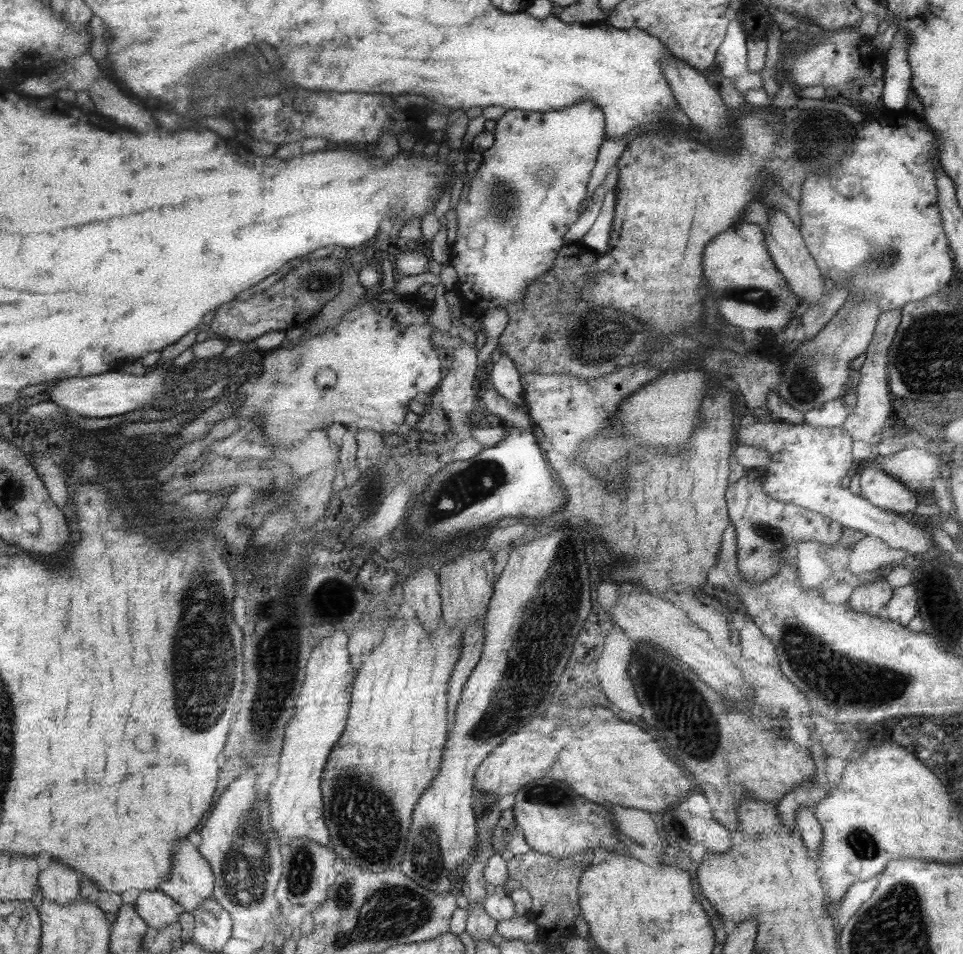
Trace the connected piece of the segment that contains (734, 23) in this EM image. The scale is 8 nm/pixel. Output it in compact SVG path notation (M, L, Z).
M732 18L726 28L726 36L715 55L713 66L721 76L733 79L734 87L740 94L762 86L759 74L751 74L747 70L745 37L739 20Z

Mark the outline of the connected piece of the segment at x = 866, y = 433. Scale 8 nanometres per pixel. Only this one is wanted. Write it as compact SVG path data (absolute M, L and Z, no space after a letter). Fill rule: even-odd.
M900 308L887 310L877 317L877 323L873 330L873 337L869 340L869 344L865 351L865 360L858 370L860 379L854 391L856 394L856 405L847 413L845 420L843 420L839 426L845 429L847 435L851 436L851 439L855 440L855 442L862 440L863 442L869 443L872 447L875 447L877 443L883 440L881 428L883 422L885 422L885 418L889 416L892 410L891 402L889 402L891 394L889 394L890 390L888 389L885 368L887 364L888 348L893 341L900 320Z

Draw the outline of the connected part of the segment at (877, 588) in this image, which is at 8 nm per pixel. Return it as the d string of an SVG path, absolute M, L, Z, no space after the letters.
M876 576L871 578L871 582L867 582L869 578L865 578L865 586L859 586L852 590L846 602L856 613L869 613L873 616L883 616L885 604L891 598L891 587L887 585L885 576Z

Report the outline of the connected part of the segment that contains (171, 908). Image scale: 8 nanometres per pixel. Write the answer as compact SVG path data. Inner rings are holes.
M158 888L140 891L134 903L135 911L146 921L147 928L161 929L177 921L177 916L183 912L179 903Z

